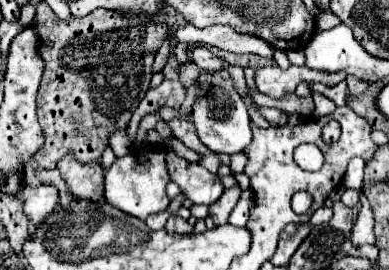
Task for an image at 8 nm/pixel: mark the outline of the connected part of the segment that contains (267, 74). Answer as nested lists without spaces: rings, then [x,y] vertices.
[[[278,65],[258,67],[256,69],[256,89],[264,95],[278,99],[286,93],[294,93],[296,85],[300,81],[310,81],[310,77],[320,77],[320,73],[308,67],[296,67],[296,65],[290,65],[288,69],[280,69]]]

